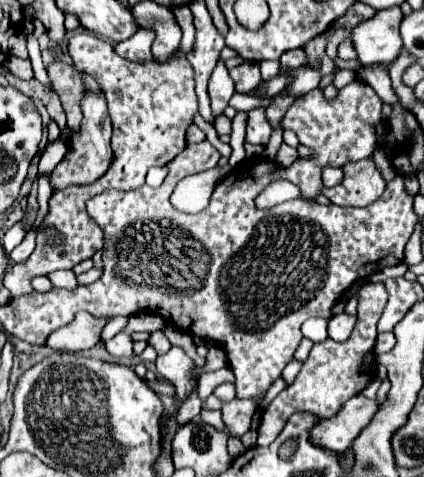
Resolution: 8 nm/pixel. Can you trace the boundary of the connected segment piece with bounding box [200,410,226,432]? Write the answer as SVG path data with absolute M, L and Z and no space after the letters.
M202 410L202 422L210 424L212 428L216 428L218 432L226 432L224 428L224 422L222 422L222 414L220 412L210 412L210 410Z

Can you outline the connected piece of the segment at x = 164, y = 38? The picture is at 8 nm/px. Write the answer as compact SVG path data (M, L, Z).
M140 2L136 8L132 6L134 18L142 28L152 28L156 32L156 40L152 44L152 56L156 62L168 62L180 46L182 30L172 18L172 10L166 6L156 6L156 2Z

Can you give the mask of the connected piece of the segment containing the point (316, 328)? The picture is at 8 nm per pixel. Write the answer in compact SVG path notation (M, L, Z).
M310 318L302 324L302 334L312 342L324 342L328 338L326 322L326 318Z

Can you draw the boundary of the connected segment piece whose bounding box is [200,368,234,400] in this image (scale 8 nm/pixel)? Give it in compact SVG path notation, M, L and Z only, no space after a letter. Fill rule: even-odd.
M220 368L216 372L204 372L200 374L200 398L206 400L216 386L224 384L224 382L232 382L234 384L234 374L230 368Z

